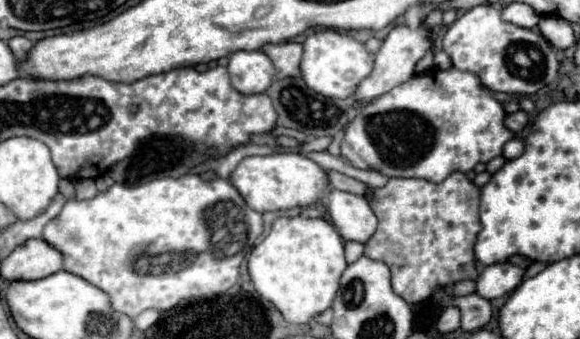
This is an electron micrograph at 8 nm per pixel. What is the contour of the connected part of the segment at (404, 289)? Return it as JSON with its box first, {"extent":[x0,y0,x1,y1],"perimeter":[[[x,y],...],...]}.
{"extent":[365,172,481,304],"perimeter":[[[453,172],[439,184],[417,178],[391,178],[387,186],[371,190],[371,208],[377,214],[379,226],[373,238],[365,244],[365,254],[373,260],[385,262],[391,268],[393,290],[409,304],[427,300],[437,290],[455,284],[459,280],[477,278],[473,244],[477,232],[481,230],[479,188],[463,172]]]}

